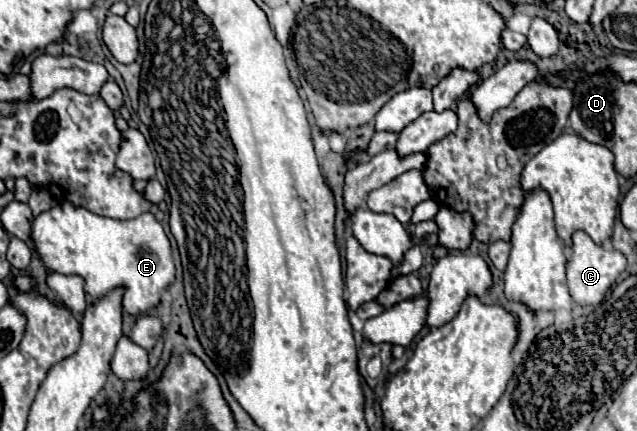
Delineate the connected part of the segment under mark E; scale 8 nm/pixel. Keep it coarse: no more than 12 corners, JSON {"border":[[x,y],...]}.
{"border":[[65,202],[33,220],[41,260],[123,312],[175,282],[151,212],[113,220]]}

